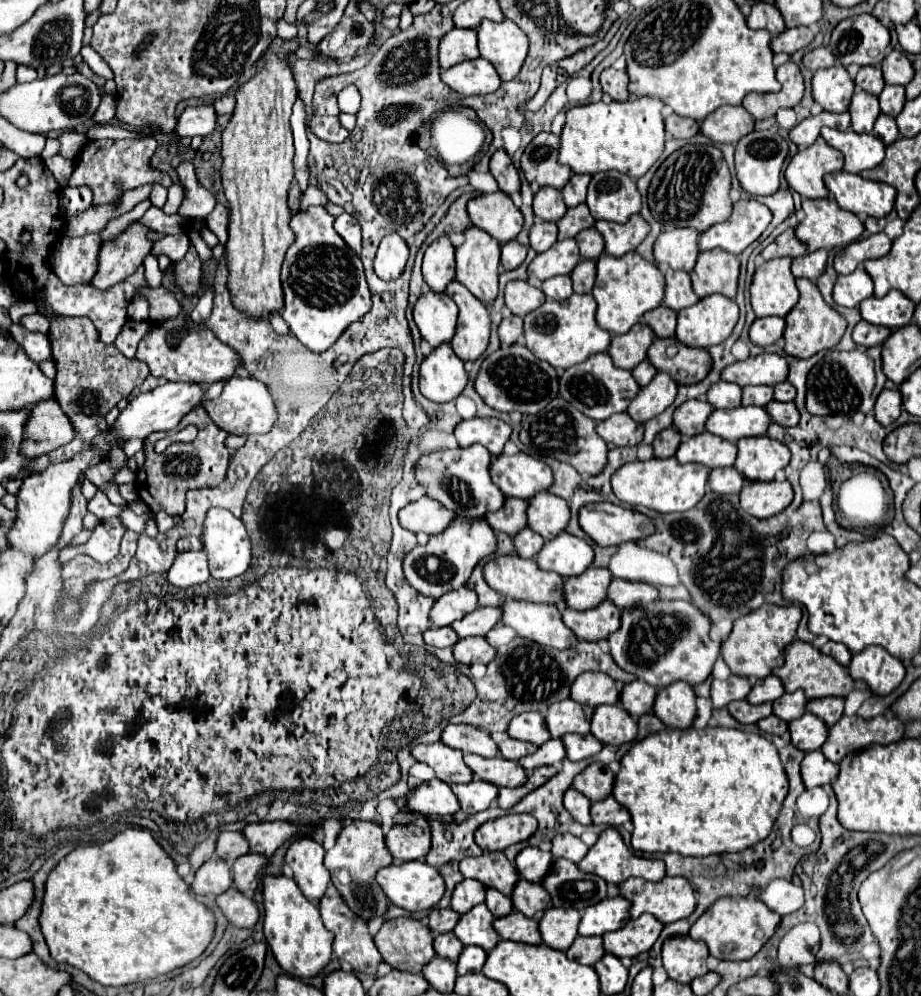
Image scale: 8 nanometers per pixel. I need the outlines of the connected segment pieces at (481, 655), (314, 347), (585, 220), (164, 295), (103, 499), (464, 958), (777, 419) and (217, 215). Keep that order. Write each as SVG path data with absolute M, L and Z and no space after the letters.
M484 637L458 639L452 651L454 651L456 663L462 663L462 665L472 665L476 661L490 663L490 659L494 659L494 653L496 653L494 647L490 647Z
M310 205L304 213L294 215L290 229L296 239L288 247L282 265L284 307L280 315L288 323L290 333L314 353L326 351L342 331L364 317L372 305L362 261L334 231L332 223L334 217L320 205Z
M580 203L572 209L566 211L566 215L556 223L558 225L558 239L568 239L574 237L576 233L580 233L582 229L588 229L594 225L594 217L588 211L588 205Z
M158 287L158 289L138 289L136 295L142 295L148 305L150 305L150 319L152 321L164 321L172 315L176 315L180 311L180 303L174 297L174 293L166 287Z
M98 490L96 495L89 501L87 510L96 515L100 520L106 520L118 515L124 510L130 509L130 504L126 503L123 506L111 504L105 493Z
M466 945L456 961L458 965L458 975L466 975L466 973L478 973L482 971L482 965L486 961L486 951L482 947L476 945Z
M770 401L766 405L766 411L770 415L770 419L782 427L792 427L800 421L800 413L796 409L796 405L790 403L782 403L782 401Z
M218 203L214 207L214 211L208 213L204 219L206 219L206 225L210 227L210 231L216 233L220 243L226 245L226 239L228 239L228 225L226 225L228 223L228 209L226 209L226 205Z

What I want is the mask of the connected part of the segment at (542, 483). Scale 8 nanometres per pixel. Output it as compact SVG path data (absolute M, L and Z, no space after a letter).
M528 453L498 455L490 463L490 477L506 497L532 499L552 485L552 469Z

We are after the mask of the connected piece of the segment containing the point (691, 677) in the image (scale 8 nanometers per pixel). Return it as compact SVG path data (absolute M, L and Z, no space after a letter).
M656 599L640 609L622 609L620 629L608 635L608 647L618 667L656 689L674 681L696 685L712 673L720 651L720 645L708 637L708 631L710 621L692 603Z

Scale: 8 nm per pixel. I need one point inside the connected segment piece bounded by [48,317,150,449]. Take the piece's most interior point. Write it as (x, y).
(92, 377)

